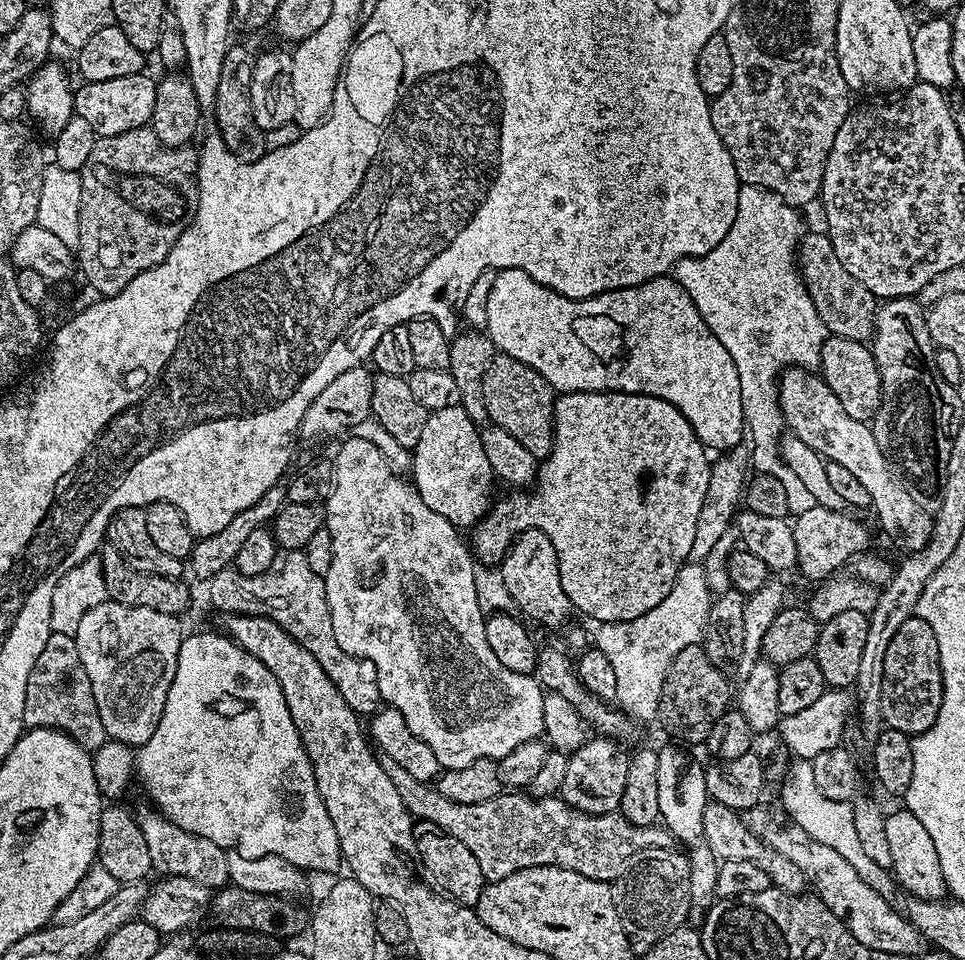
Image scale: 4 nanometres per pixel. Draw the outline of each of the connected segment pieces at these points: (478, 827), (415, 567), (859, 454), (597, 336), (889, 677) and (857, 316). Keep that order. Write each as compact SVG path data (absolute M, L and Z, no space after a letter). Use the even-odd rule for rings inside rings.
M390 759L383 761L385 770L390 774L398 794L402 794L404 804L417 821L434 822L434 826L442 826L446 834L454 834L474 858L478 858L478 866L482 866L485 881L501 880L516 872L516 864L512 864L512 794L500 794L495 800L487 800L481 804L462 804L441 795L440 792L429 790L416 780L398 762Z
M348 440L334 455L334 486L326 501L326 527L332 539L332 561L330 570L324 575L326 598L330 606L330 618L334 622L334 638L338 638L338 646L346 650L346 654L367 662L375 677L383 703L398 709L406 718L406 726L418 739L426 744L440 763L441 769L451 770L465 768L476 760L499 761L507 757L516 748L524 744L532 744L535 736L546 731L543 722L543 698L545 693L540 684L531 675L523 676L514 670L506 670L502 662L490 650L490 642L486 642L486 613L479 608L475 593L474 576L478 569L472 564L472 556L464 549L459 540L457 529L453 528L446 518L434 514L420 501L415 491L407 483L402 484L392 473L388 460L368 440Z
M788 366L779 373L778 399L780 415L787 424L787 430L804 443L804 447L809 453L821 452L825 461L833 460L838 462L838 466L846 466L846 470L850 470L854 474L854 478L858 478L858 482L862 482L862 486L866 486L866 494L870 494L872 503L871 511L876 512L877 518L880 519L881 530L901 548L901 553L920 551L927 544L931 535L933 517L925 508L918 506L918 502L914 502L914 498L910 498L910 494L906 494L906 486L902 486L892 465L882 454L871 427L858 418L850 418L850 414L846 414L846 410L842 410L842 402L838 402L838 398L834 398L834 390L830 390L830 386L824 381L823 376L804 366Z
M502 268L495 273L492 285L488 288L488 301L484 304L484 324L486 335L492 341L492 347L497 353L530 366L546 378L546 382L557 393L566 392L638 392L641 396L657 396L673 406L683 414L690 422L694 434L704 443L709 450L727 450L738 446L746 436L744 423L744 411L742 410L742 390L738 382L738 370L734 366L734 358L726 351L726 346L714 338L711 330L704 325L704 320L697 314L692 301L681 291L677 281L668 276L659 276L656 280L648 280L633 288L619 288L616 292L603 292L597 296L591 296L585 300L571 300L565 296L559 296L551 288L543 288L536 280L532 280L528 274L517 268Z
M913 614L904 620L892 636L884 657L880 714L887 728L919 736L936 722L943 696L943 677L939 664L939 646L928 622Z
M809 231L807 235L808 237L798 244L798 272L804 281L804 289L814 302L814 310L818 310L818 318L822 318L822 322L833 336L867 341L874 327L872 293L839 262L829 235L814 231Z

